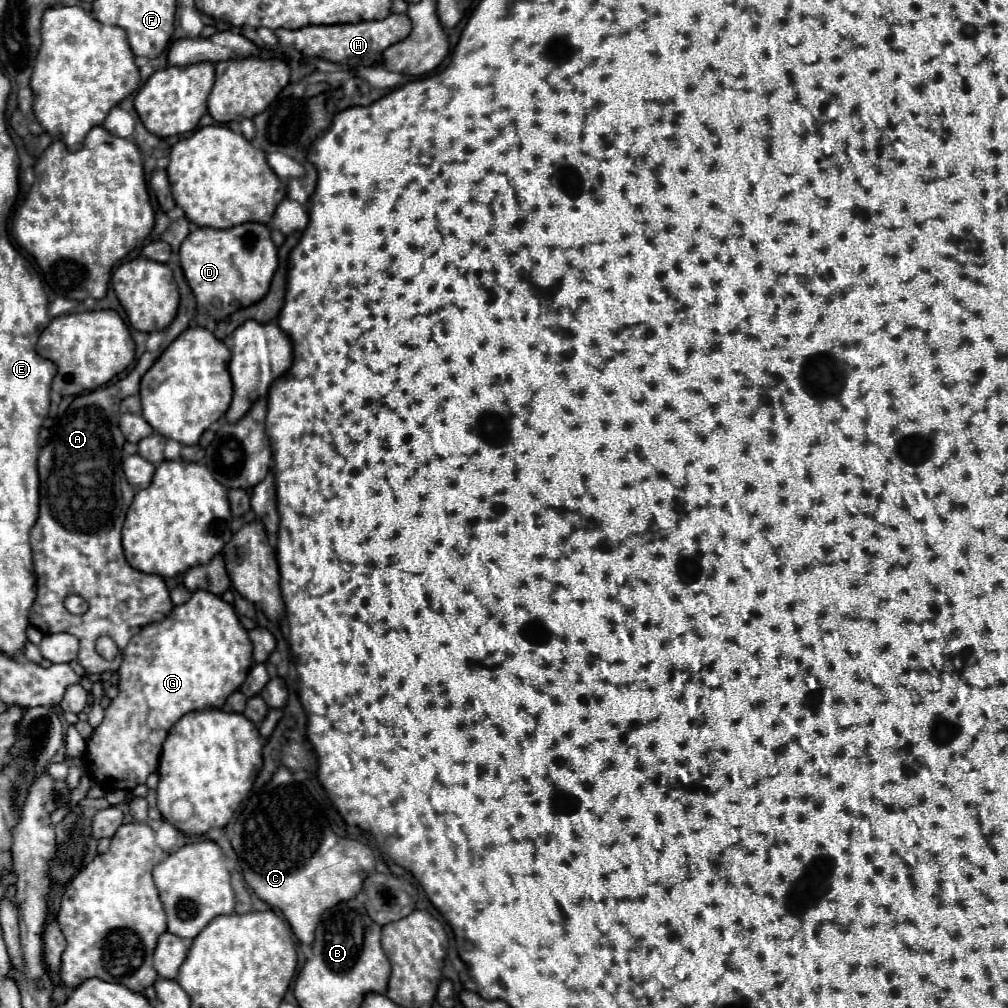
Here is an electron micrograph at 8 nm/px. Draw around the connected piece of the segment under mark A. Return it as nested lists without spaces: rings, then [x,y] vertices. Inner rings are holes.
[[[159,351],[143,353],[135,365],[135,369],[121,381],[95,389],[87,395],[75,397],[69,411],[57,421],[53,435],[49,443],[39,453],[39,477],[41,477],[41,509],[39,519],[35,527],[31,529],[31,547],[33,547],[33,565],[37,577],[37,599],[31,607],[29,621],[43,633],[71,633],[79,639],[79,657],[77,663],[87,673],[105,673],[105,671],[117,671],[123,661],[123,649],[137,633],[137,629],[143,629],[145,625],[151,625],[153,621],[163,621],[173,611],[173,601],[169,597],[169,589],[159,575],[141,573],[127,565],[123,547],[121,547],[121,525],[125,517],[125,509],[129,509],[129,499],[133,499],[135,489],[127,485],[123,479],[123,435],[119,431],[117,419],[119,419],[119,403],[139,393],[141,377],[149,371],[153,361],[161,355]],[[67,595],[79,595],[89,603],[89,609],[83,615],[73,615],[65,609],[63,599]],[[101,635],[111,637],[121,653],[113,661],[105,661],[97,651],[95,643]]]

